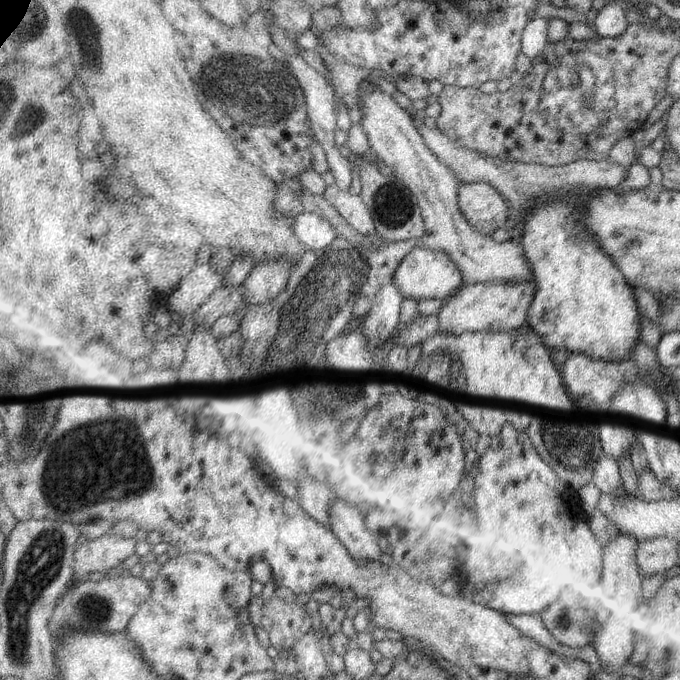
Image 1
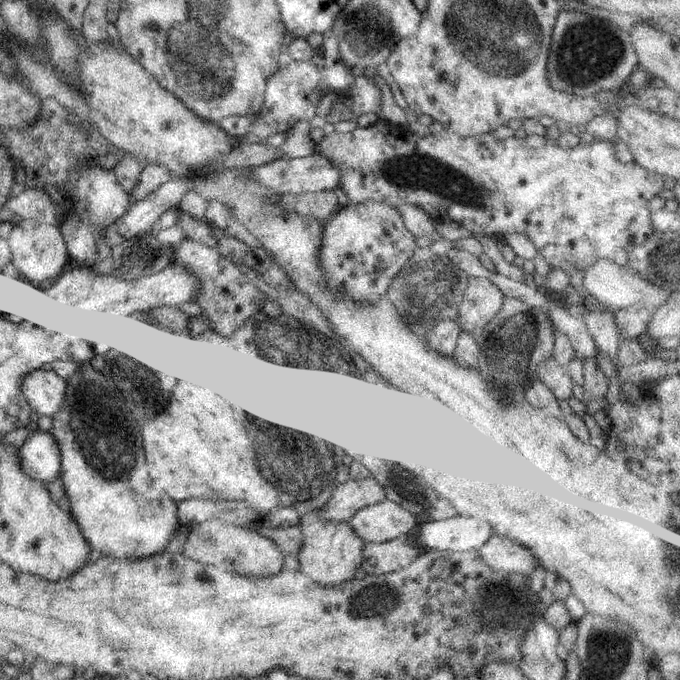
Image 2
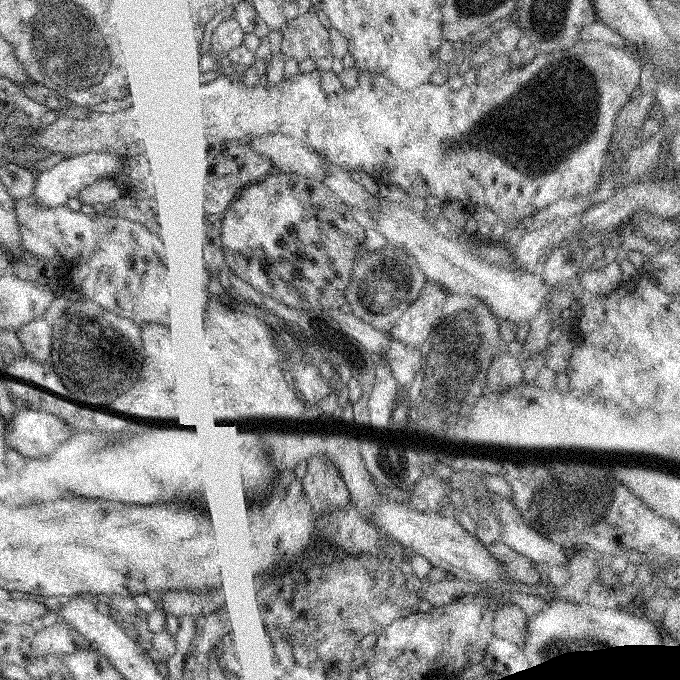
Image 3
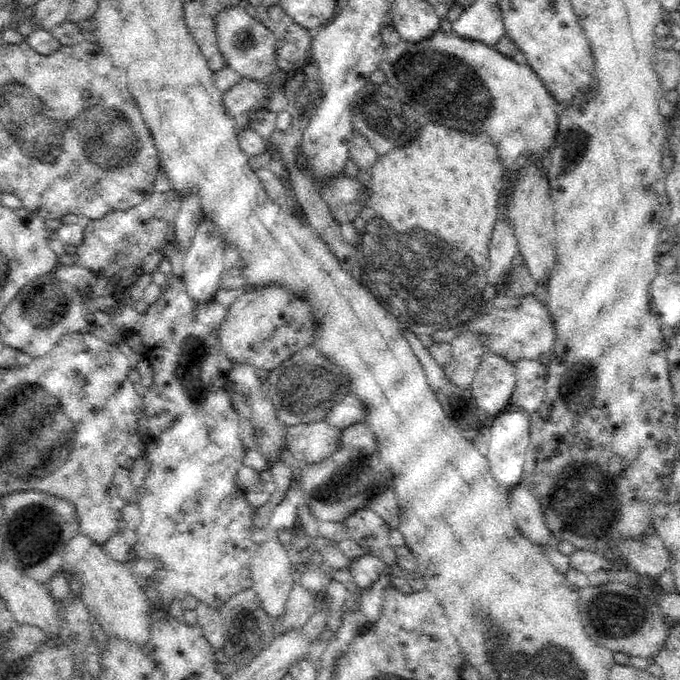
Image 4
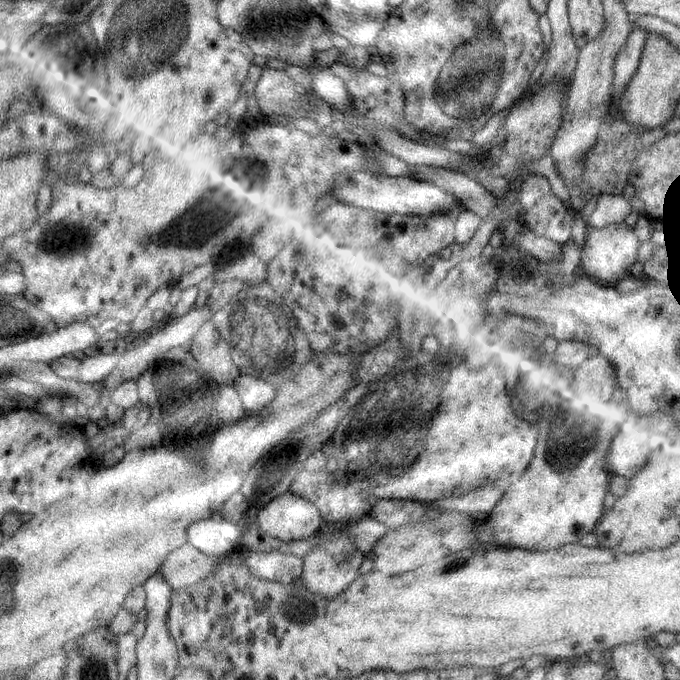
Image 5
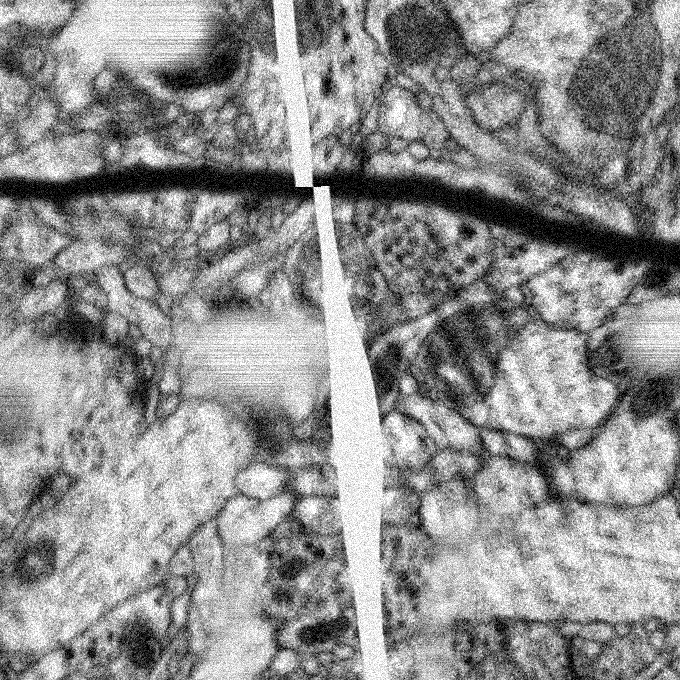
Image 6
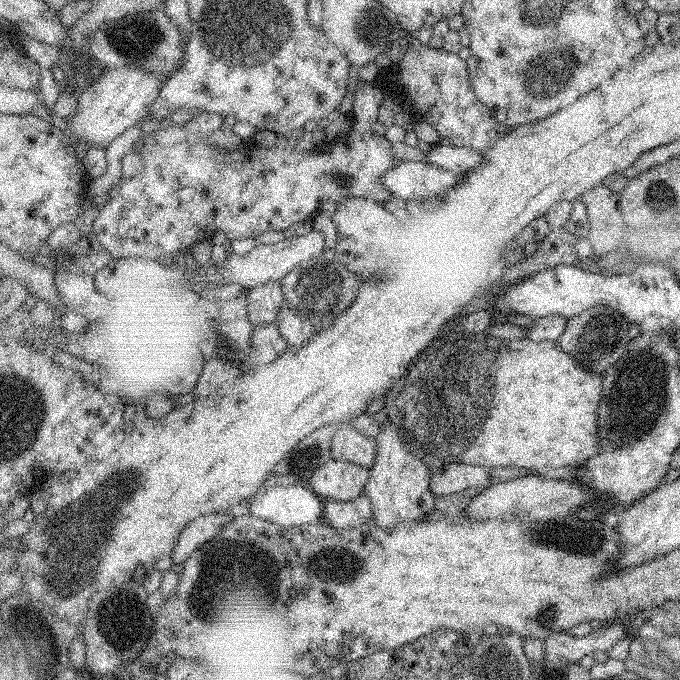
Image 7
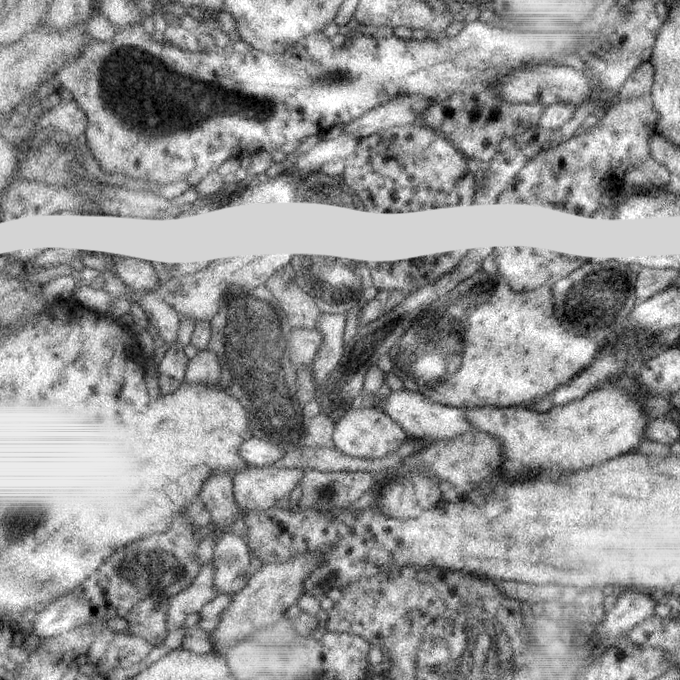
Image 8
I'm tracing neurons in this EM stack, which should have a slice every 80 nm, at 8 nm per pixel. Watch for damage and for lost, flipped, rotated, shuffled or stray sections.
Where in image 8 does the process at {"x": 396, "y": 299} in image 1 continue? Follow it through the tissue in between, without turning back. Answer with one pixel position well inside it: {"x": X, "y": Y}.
{"x": 332, "y": 348}

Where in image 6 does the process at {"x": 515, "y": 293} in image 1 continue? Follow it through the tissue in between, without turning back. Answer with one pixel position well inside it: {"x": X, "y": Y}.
{"x": 448, "y": 428}

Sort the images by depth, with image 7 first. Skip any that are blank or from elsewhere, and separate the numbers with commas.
7, 4, 2, 5, 6, 8, 3, 1

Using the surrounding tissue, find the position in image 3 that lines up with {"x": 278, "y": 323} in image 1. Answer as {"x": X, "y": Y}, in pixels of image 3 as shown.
{"x": 472, "y": 361}

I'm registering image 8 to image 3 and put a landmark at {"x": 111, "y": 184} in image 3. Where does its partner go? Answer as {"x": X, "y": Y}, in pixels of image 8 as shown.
{"x": 546, "y": 108}

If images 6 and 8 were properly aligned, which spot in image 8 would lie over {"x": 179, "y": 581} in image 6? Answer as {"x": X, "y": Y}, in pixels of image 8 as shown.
{"x": 192, "y": 535}

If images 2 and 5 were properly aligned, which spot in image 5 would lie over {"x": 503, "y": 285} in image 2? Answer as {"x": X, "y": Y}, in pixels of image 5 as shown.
{"x": 182, "y": 330}

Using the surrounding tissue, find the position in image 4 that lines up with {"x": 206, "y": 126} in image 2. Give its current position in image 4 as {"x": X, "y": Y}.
{"x": 170, "y": 150}

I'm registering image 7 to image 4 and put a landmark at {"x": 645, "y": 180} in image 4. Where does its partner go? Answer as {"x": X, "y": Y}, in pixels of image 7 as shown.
{"x": 558, "y": 613}

